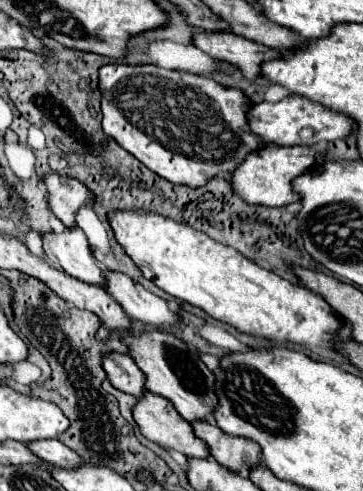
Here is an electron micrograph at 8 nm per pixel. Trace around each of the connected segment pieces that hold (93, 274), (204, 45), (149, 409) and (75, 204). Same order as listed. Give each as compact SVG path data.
M67 228L65 232L41 234L45 256L51 264L61 266L67 274L103 286L103 270L95 266L87 236L79 228Z
M199 32L195 34L193 44L217 60L237 66L247 80L261 78L259 64L263 64L263 60L271 60L271 56L279 56L277 50L271 50L247 38L239 38L233 32Z
M145 392L145 396L141 396L137 400L137 404L133 406L133 420L137 422L141 434L151 440L157 442L163 448L173 448L183 452L189 458L209 458L209 450L207 444L203 444L203 440L193 436L193 428L189 422L185 422L173 408L171 402L167 402L163 396L153 394L153 392Z
M55 172L43 174L43 182L47 184L49 210L65 226L75 226L75 212L83 206L91 206L93 202L91 198L85 198L89 190L79 180Z

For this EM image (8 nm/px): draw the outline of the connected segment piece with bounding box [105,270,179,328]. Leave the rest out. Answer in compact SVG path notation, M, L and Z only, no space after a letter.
M107 270L105 272L105 288L115 298L123 310L153 328L171 328L177 324L177 314L167 308L167 302L159 296L141 288L141 284L133 282L127 274Z

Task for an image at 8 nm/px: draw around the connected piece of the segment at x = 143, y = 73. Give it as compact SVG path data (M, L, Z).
M107 64L99 70L99 90L103 94L103 132L117 140L121 148L131 152L149 170L173 184L185 184L189 188L201 188L215 176L229 178L247 154L261 148L259 136L249 130L247 108L251 100L239 88L227 88L219 82L187 72L165 70L159 66L129 66Z

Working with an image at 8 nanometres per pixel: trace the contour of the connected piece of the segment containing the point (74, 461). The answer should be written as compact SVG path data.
M35 440L27 444L27 448L31 448L31 452L35 452L41 460L47 460L47 464L59 468L75 468L81 464L81 458L59 440Z

